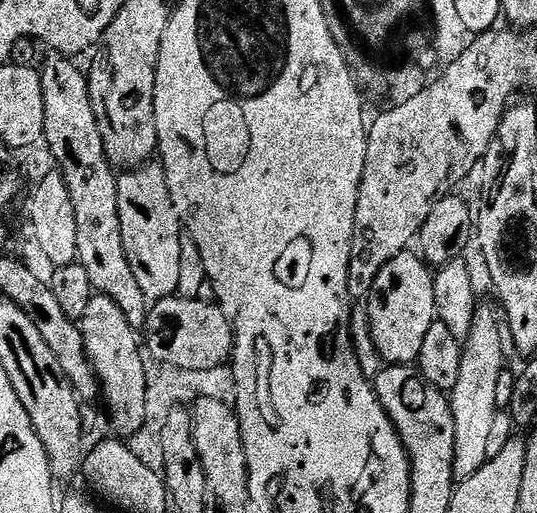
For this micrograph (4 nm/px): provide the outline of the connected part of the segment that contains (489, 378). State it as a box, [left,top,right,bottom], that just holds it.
[449,303,505,481]

